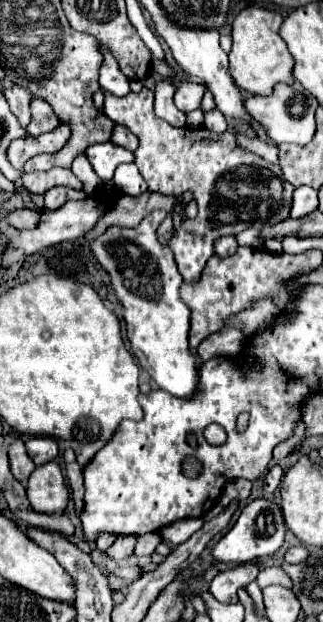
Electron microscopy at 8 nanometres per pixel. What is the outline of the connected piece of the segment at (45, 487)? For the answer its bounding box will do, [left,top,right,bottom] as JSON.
[26,461,68,513]

